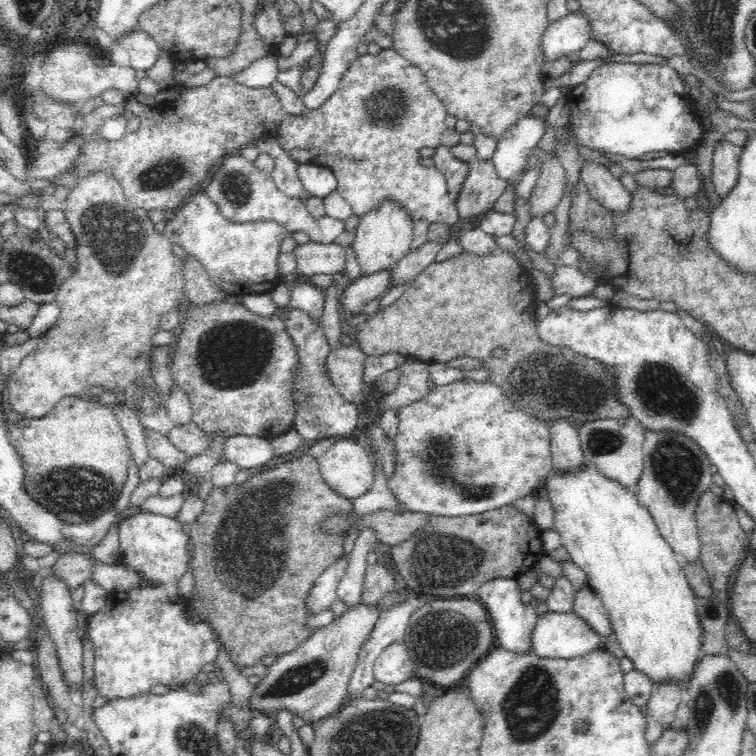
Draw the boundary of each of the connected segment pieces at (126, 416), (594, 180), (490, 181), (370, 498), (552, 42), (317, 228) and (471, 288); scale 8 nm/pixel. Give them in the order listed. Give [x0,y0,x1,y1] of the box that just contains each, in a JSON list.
[[112,401,152,468],[580,157,632,216],[454,160,509,219],[354,459,404,516],[540,10,594,61],[205,155,345,243],[356,249,630,430]]

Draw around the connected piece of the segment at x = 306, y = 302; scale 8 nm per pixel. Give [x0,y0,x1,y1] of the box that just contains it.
[286,280,324,322]

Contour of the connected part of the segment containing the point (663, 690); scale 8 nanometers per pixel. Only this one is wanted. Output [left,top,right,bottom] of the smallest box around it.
[645,684,687,744]

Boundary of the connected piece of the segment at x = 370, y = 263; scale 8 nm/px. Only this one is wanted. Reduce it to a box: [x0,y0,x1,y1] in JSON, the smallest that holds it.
[352,202,414,275]

